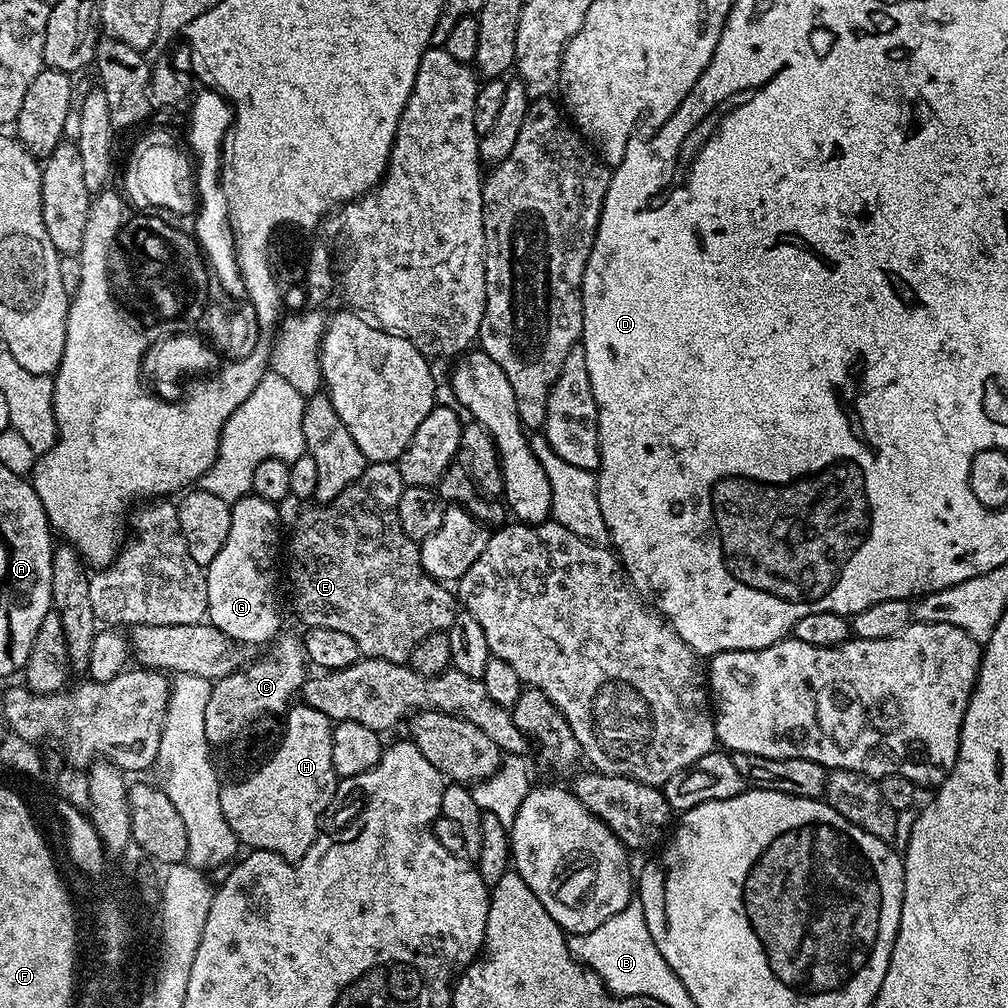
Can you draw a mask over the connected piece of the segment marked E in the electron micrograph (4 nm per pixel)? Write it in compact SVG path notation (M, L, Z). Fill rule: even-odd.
M369 463L364 473L358 477L338 498L334 498L329 504L320 504L316 508L308 508L296 520L296 529L292 532L292 541L287 541L286 556L288 552L288 580L292 583L292 604L300 615L300 620L308 628L325 628L326 630L338 630L352 638L352 634L358 634L358 610L366 608L366 622L424 622L424 633L426 635L435 632L448 632L455 622L458 613L458 600L447 583L428 576L427 570L423 568L420 561L420 544L412 540L402 530L402 522L398 518L398 502L402 498L406 485L399 467L395 463L378 464Z

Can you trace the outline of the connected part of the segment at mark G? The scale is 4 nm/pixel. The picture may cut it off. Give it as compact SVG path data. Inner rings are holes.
M255 494L236 501L232 505L230 534L226 534L226 542L222 550L218 550L218 558L214 558L206 569L207 623L245 646L267 645L282 632L280 600L276 597L276 555L282 552L280 510L277 505Z

